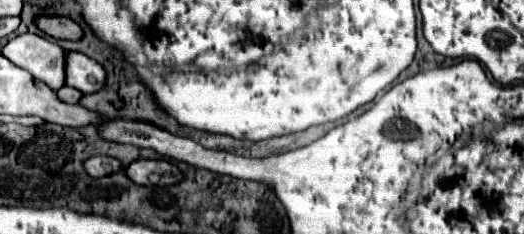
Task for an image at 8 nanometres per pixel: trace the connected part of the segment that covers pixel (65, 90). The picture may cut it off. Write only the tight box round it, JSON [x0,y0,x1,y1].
[56,85,82,103]

